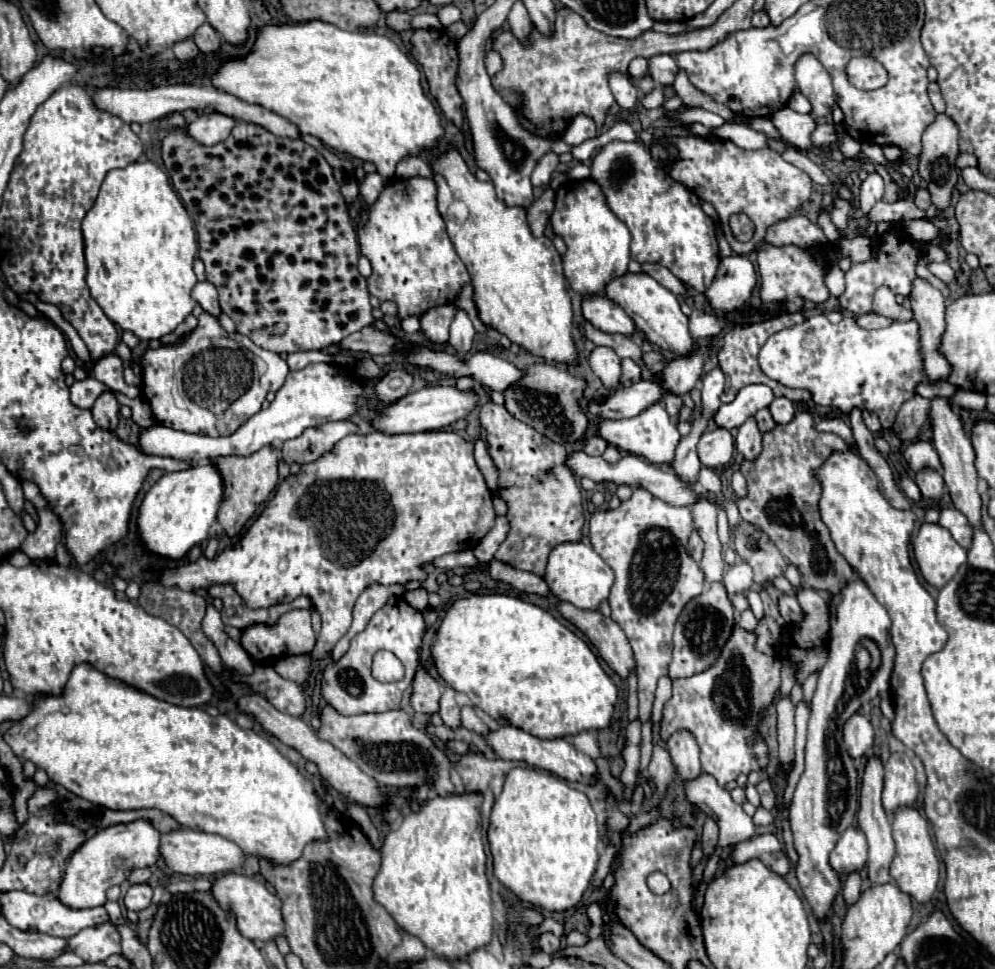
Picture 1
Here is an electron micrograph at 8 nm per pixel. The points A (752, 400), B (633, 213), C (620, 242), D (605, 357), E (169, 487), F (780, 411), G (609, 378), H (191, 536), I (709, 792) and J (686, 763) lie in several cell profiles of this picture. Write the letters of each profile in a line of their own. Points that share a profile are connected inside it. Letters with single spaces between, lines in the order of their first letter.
A
B
C
D G
E H
F
I
J

